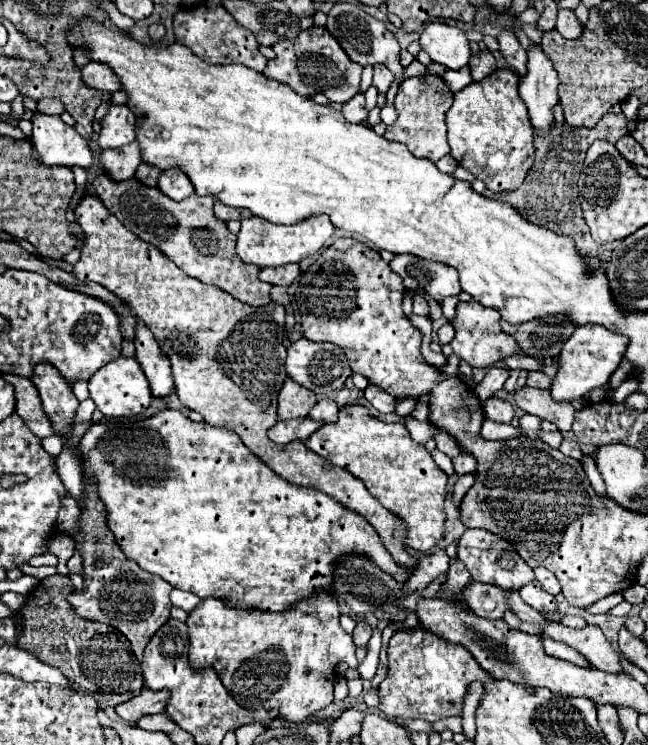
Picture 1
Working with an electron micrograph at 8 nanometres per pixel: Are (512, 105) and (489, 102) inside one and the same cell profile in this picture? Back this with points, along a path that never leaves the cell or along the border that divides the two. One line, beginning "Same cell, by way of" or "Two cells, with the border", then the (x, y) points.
Same cell, by way of (500, 103)

